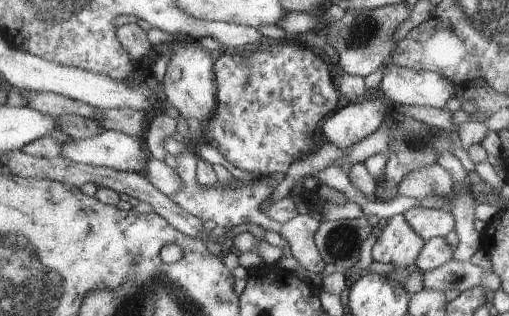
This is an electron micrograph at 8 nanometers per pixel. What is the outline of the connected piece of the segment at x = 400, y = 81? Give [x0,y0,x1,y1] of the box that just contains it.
[379,61,457,109]

